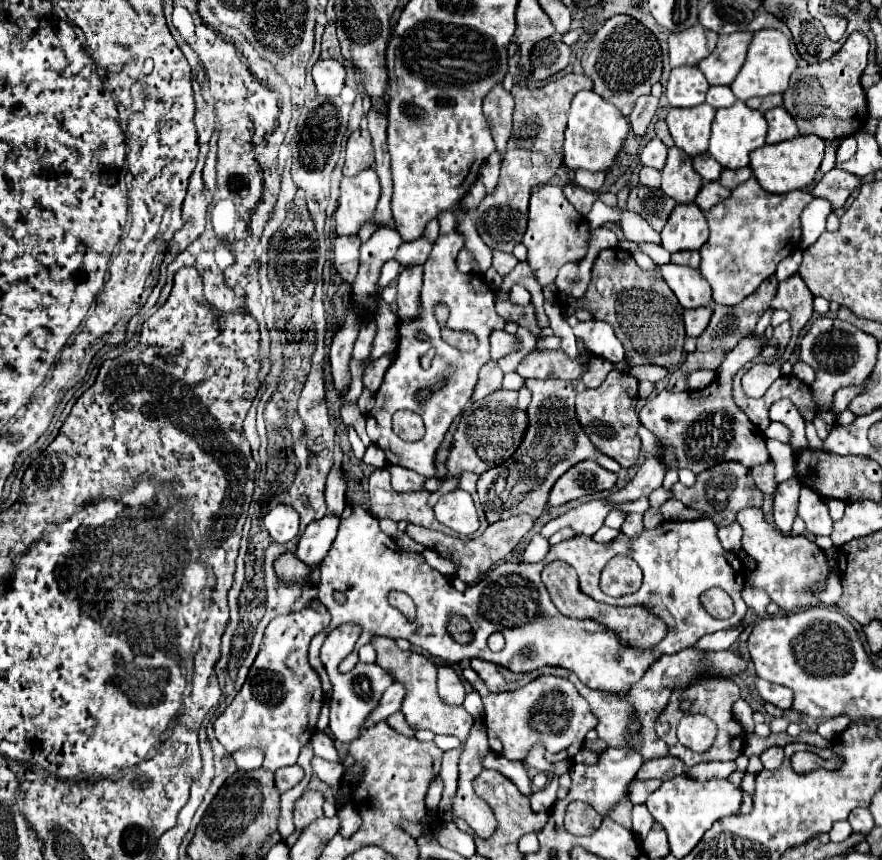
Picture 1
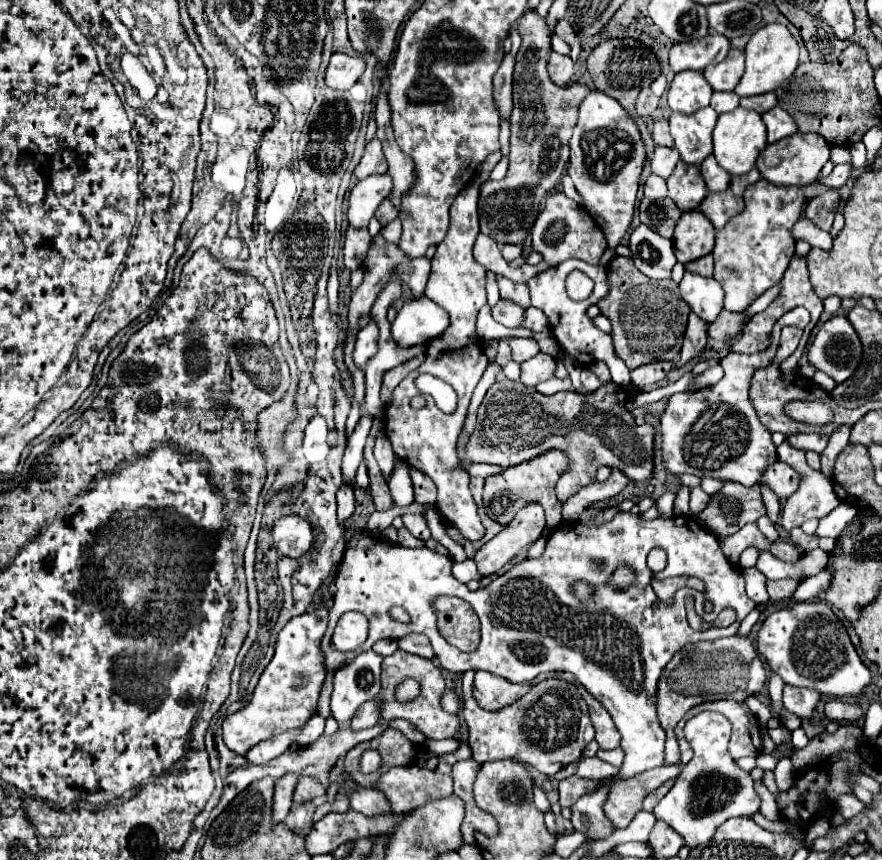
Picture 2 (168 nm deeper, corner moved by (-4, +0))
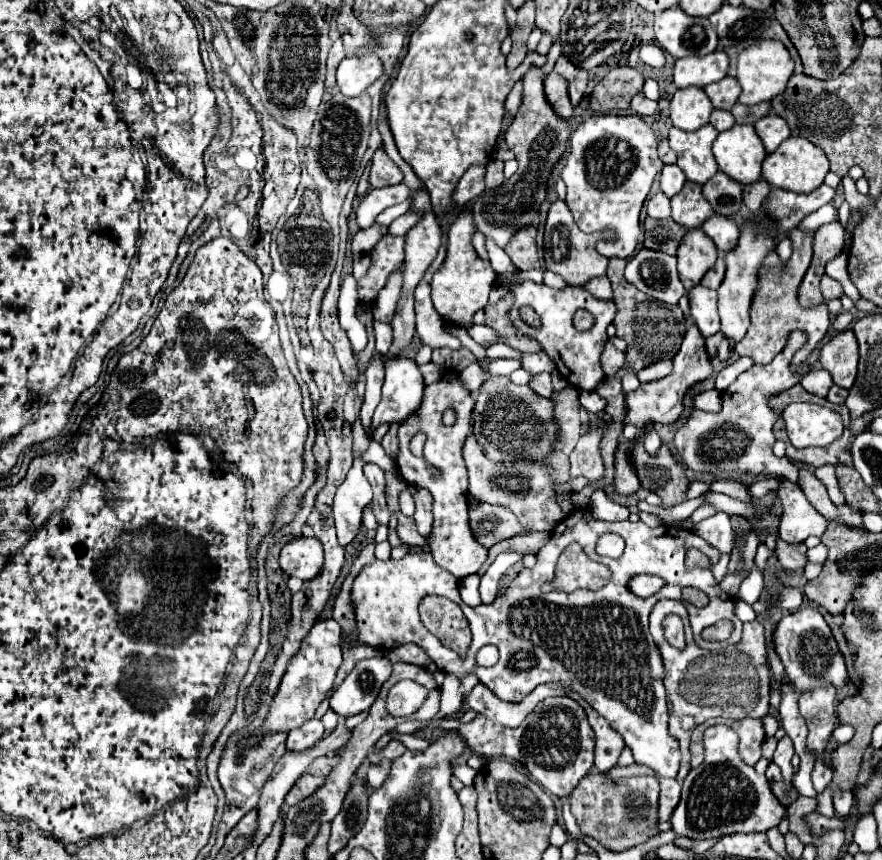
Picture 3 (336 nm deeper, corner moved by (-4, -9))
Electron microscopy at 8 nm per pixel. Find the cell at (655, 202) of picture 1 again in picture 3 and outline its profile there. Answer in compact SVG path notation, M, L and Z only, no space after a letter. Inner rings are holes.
M647 217L645 219L645 247L653 251L663 251L667 255L677 255L679 241L687 231L679 227L673 219L657 221Z

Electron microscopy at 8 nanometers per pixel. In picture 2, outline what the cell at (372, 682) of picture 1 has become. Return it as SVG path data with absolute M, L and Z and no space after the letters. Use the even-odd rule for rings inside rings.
M373 650L359 654L333 676L331 714L339 724L349 724L359 706L381 692L381 656Z

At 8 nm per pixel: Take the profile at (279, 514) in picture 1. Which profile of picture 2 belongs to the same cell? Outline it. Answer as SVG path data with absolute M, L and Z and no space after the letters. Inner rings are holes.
M289 514L289 516L281 516L279 520L275 520L273 540L281 556L299 558L309 550L313 542L313 530L305 518L297 514Z

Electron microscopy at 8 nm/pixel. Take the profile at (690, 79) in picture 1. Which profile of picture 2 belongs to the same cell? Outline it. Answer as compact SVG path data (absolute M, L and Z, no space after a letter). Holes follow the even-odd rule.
M683 70L675 74L667 92L667 100L673 112L691 114L697 112L699 108L705 108L711 100L711 94L713 88L709 86L709 82L701 72Z

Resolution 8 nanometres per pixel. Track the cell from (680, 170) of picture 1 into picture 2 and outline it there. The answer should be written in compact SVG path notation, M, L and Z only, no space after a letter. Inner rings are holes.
M679 160L673 174L667 178L669 198L679 206L679 210L695 210L699 202L707 196L705 182L699 174L697 166L689 166L687 162Z

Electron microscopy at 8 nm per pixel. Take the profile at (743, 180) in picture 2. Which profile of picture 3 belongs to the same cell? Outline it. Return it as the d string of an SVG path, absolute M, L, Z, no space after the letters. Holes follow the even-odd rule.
M763 179L755 181L751 185L743 185L743 203L745 203L745 207L749 211L753 211L753 213L759 213L761 211L761 203L769 195L769 191L771 191L771 187Z

